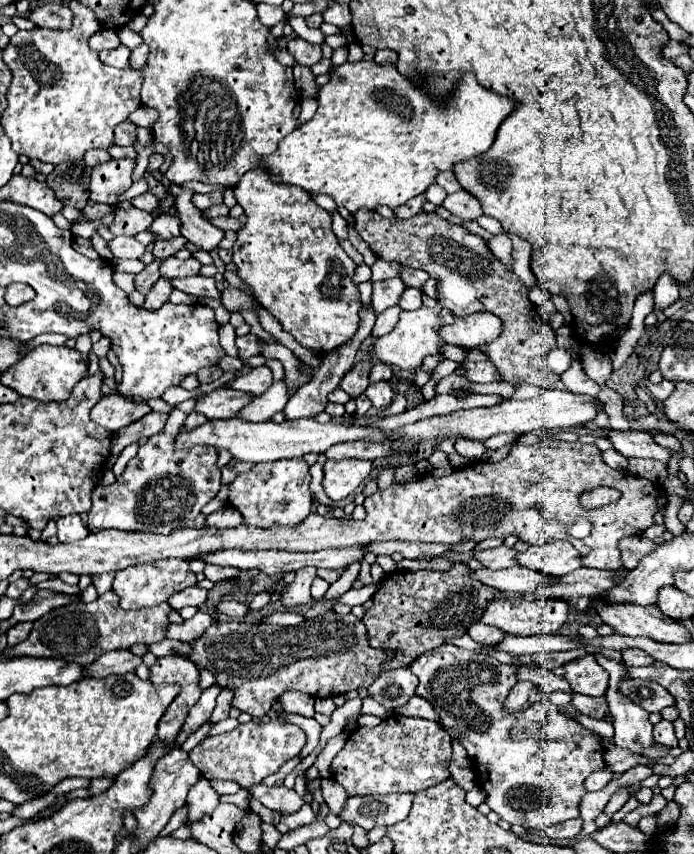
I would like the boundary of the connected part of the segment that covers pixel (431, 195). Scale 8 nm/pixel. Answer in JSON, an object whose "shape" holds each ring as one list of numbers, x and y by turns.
{"shape":[[432,185,428,191,426,191,426,199,430,201,430,203,434,203,434,205,442,205,442,201,444,201,444,197,446,197,446,193,444,193,444,189,440,187,440,185]]}

